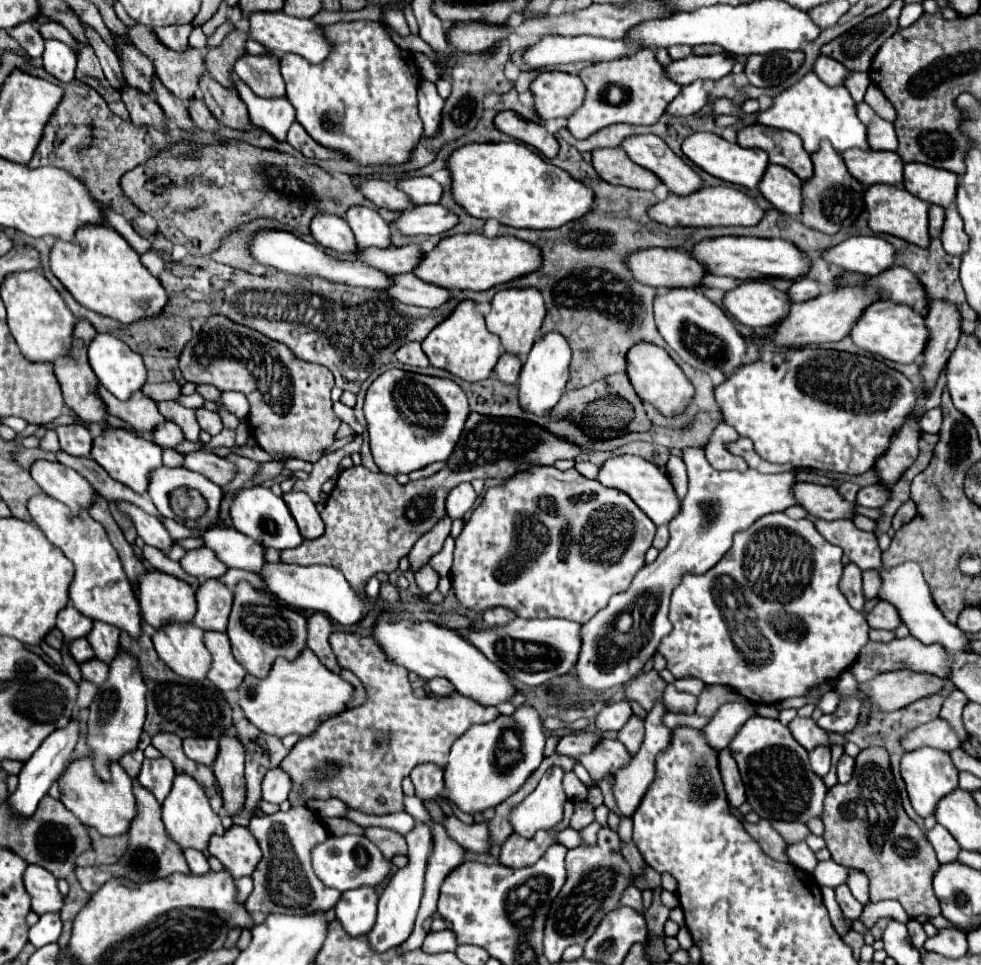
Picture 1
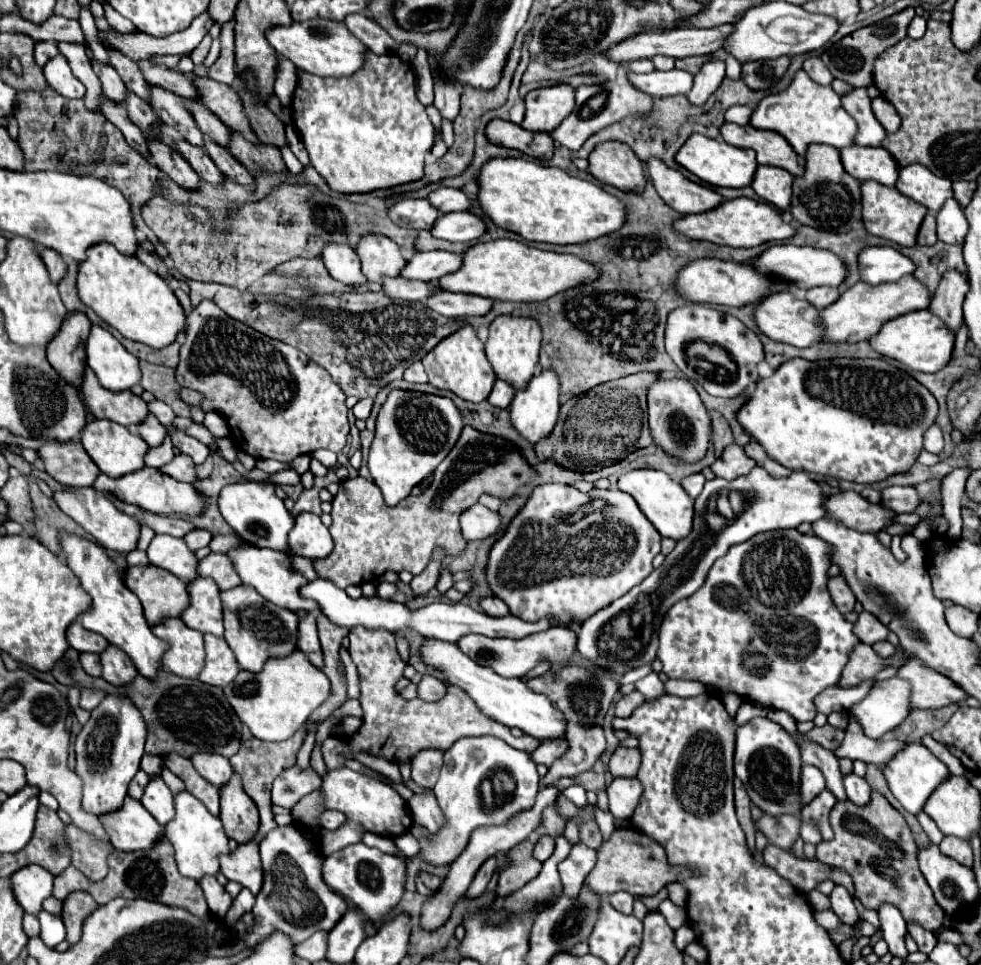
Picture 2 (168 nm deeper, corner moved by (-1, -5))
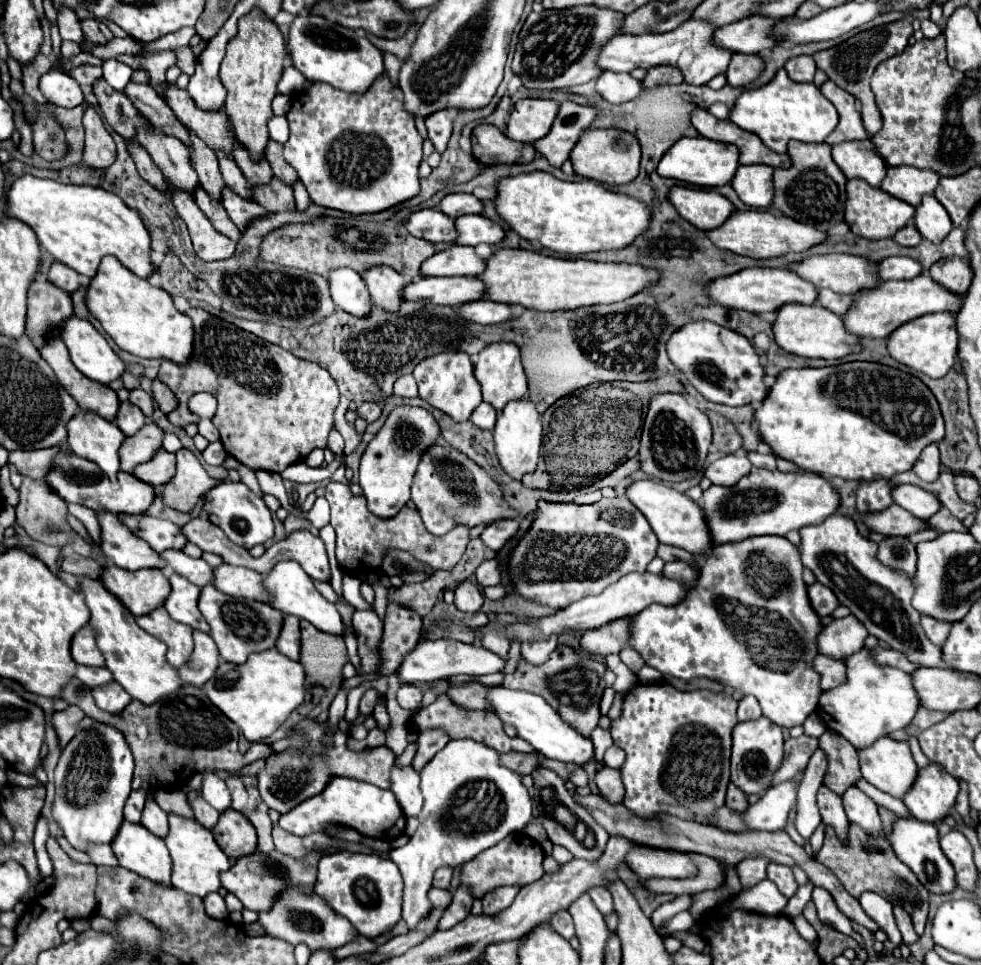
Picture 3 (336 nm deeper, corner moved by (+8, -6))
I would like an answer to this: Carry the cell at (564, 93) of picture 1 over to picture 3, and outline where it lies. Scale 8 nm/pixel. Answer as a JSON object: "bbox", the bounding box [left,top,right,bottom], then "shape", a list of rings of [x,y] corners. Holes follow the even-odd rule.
{"bbox":[506,98,560,144],"shape":[[[538,98],[518,100],[510,114],[506,136],[510,140],[528,142],[528,144],[544,138],[550,132],[558,108],[560,106],[552,100],[538,100]]]}

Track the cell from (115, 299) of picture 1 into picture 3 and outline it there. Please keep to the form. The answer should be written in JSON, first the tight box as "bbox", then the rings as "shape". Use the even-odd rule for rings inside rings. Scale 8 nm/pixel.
{"bbox":[86,256,194,366],"shape":[[[106,256],[92,278],[86,294],[88,310],[100,320],[106,334],[118,344],[118,348],[138,358],[162,358],[174,364],[186,366],[194,350],[192,320],[178,312],[174,300],[162,288],[154,288],[148,280],[138,278],[124,268],[116,258]]]}

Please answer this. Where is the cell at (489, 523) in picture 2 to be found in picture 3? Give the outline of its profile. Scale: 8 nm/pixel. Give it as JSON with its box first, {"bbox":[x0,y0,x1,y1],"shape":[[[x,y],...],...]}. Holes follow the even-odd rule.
{"bbox":[480,520,520,552],"shape":[[[502,520],[500,524],[490,524],[488,528],[484,528],[480,538],[484,540],[484,544],[488,544],[488,548],[500,552],[504,544],[518,532],[518,528],[520,528],[518,520]]]}

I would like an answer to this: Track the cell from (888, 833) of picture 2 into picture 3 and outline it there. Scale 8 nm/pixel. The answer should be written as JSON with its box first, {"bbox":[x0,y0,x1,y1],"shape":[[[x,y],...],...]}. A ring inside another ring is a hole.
{"bbox":[816,826,930,936],"shape":[[[826,826],[824,834],[826,834],[824,846],[822,846],[820,854],[816,856],[816,860],[836,874],[842,888],[854,898],[860,898],[862,892],[872,890],[872,892],[878,892],[880,896],[884,896],[888,902],[904,906],[904,910],[912,918],[916,934],[922,936],[926,920],[928,920],[928,906],[930,906],[928,896],[930,894],[916,880],[916,876],[912,876],[912,870],[896,858],[888,840],[886,838],[884,840],[872,840],[872,836],[864,836],[864,832],[860,832],[860,828],[850,826],[848,848],[844,848],[844,844],[840,844],[840,840],[836,840],[836,832],[832,832],[832,828]]]}

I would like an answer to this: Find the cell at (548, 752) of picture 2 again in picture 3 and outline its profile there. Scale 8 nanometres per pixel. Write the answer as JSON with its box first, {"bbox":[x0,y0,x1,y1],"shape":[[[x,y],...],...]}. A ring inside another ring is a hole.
{"bbox":[500,752,538,774],"shape":[[[506,752],[500,754],[500,764],[504,768],[510,768],[516,774],[530,774],[538,766],[538,754],[518,754],[518,752]]]}

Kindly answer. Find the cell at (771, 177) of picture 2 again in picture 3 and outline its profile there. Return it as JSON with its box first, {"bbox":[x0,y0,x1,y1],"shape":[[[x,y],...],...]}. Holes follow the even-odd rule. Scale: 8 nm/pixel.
{"bbox":[732,166,774,208],"shape":[[[738,166],[732,188],[746,206],[768,208],[774,196],[772,172],[774,170],[768,166]]]}

